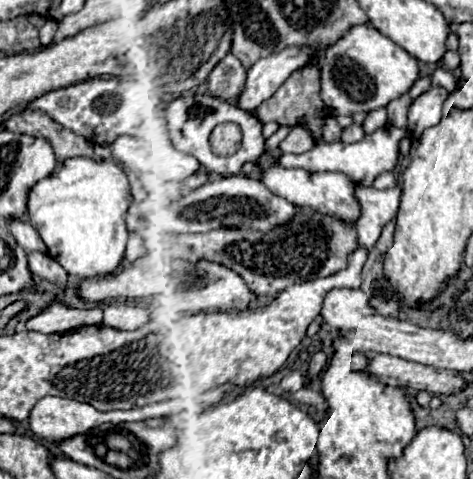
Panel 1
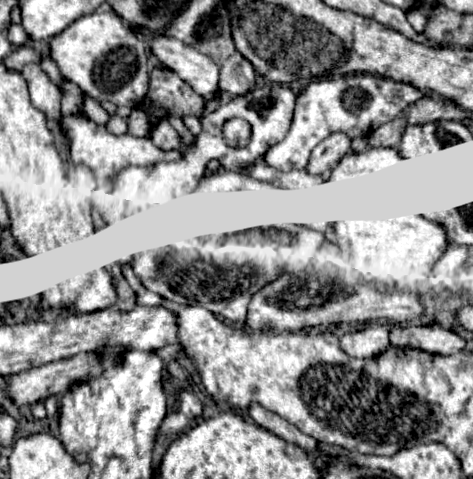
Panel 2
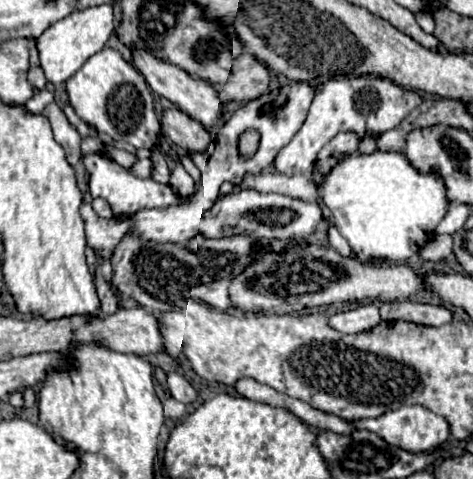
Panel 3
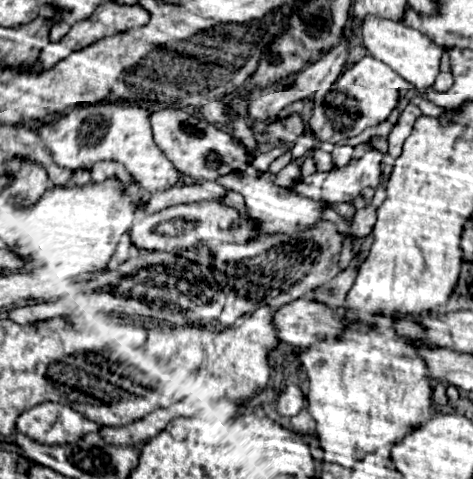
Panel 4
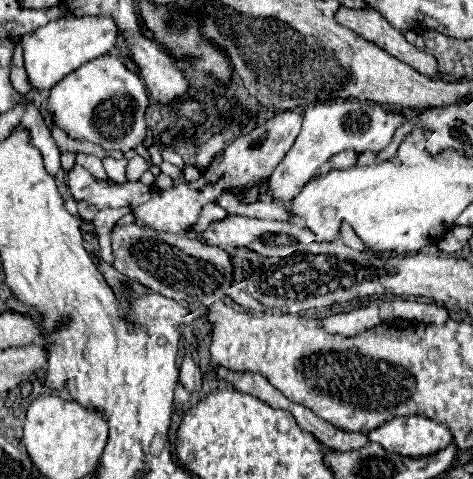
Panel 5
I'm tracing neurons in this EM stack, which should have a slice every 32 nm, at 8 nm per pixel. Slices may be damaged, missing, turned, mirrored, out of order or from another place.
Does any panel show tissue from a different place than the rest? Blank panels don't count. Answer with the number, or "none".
none

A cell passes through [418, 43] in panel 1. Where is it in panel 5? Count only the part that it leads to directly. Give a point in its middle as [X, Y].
[53, 51]

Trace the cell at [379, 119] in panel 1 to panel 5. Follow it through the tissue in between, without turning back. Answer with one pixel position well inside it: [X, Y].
[116, 169]

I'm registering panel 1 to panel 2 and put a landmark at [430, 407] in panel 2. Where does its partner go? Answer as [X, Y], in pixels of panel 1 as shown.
[60, 369]

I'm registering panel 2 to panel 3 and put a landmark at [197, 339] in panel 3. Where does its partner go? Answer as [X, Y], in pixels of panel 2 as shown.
[215, 355]

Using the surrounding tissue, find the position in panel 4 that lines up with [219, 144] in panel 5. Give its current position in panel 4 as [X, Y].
[234, 134]

